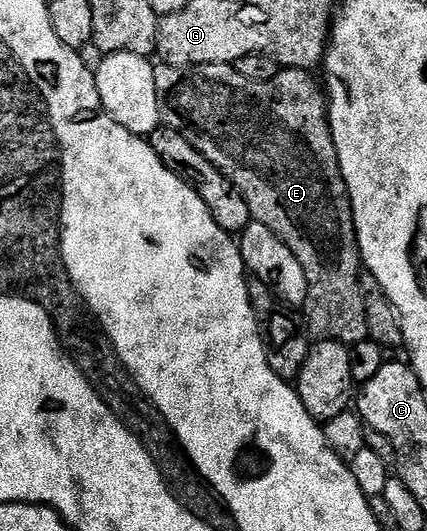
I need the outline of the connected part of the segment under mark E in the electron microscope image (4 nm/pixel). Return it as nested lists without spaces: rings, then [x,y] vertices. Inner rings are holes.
[[[203,63],[197,67],[157,66],[154,81],[158,89],[158,109],[160,110],[163,126],[182,133],[182,137],[186,137],[186,141],[190,141],[190,145],[194,145],[194,149],[198,149],[202,153],[202,157],[206,157],[206,161],[213,163],[240,190],[242,197],[246,197],[246,205],[250,205],[253,220],[266,225],[266,229],[274,229],[274,233],[290,249],[290,253],[294,253],[294,257],[298,257],[302,269],[306,269],[308,300],[304,302],[302,315],[306,320],[309,332],[317,340],[332,339],[335,343],[351,345],[361,343],[363,339],[369,338],[366,305],[364,304],[366,287],[360,284],[360,271],[362,275],[360,246],[356,240],[356,230],[352,220],[352,206],[346,189],[346,181],[342,177],[342,169],[338,161],[338,149],[334,145],[334,137],[328,120],[328,97],[325,88],[318,82],[317,76],[315,79],[312,75],[315,74],[295,69],[282,69],[270,81],[255,83],[246,77],[242,77],[242,73],[238,73],[233,64]]]

